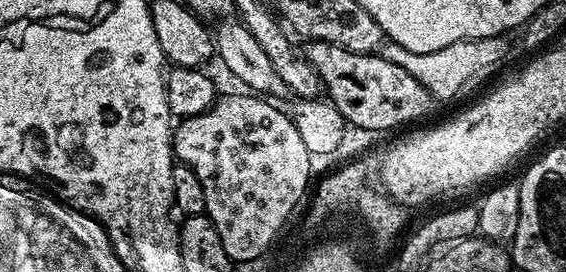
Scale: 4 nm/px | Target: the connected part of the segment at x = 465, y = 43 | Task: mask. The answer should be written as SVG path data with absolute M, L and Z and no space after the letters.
M502 37L470 38L449 44L449 48L441 48L437 52L409 52L409 48L401 48L401 44L387 40L382 43L381 53L385 60L395 62L397 68L405 68L409 76L421 80L421 84L429 91L432 99L451 98L474 74L490 68L494 62L503 58Z

